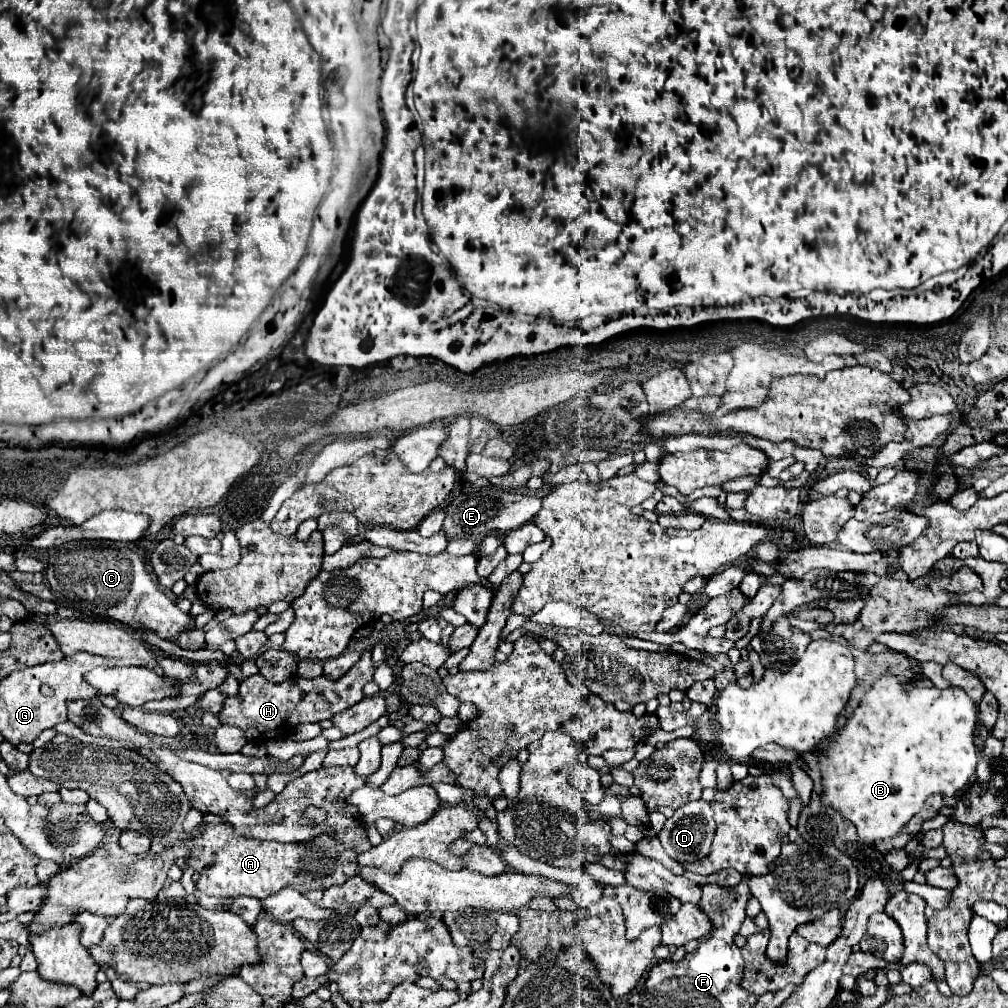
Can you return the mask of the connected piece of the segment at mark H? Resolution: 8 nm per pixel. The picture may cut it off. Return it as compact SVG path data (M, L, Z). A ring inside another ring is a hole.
M363 651L357 665L353 665L341 679L331 681L325 675L317 679L291 677L283 683L269 683L263 675L247 677L239 683L239 693L225 701L219 711L219 721L225 725L235 725L245 731L249 741L269 741L281 739L291 733L301 723L319 723L323 719L331 719L335 713L353 707L363 699L363 685L373 679L375 665L371 661L371 651Z

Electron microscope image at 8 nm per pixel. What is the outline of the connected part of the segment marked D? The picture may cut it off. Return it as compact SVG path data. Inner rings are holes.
M703 799L689 801L681 809L673 813L671 819L665 821L665 827L659 831L659 841L667 855L679 863L693 863L699 859L705 859L711 849L711 841L715 835L715 821L713 821L713 809Z

